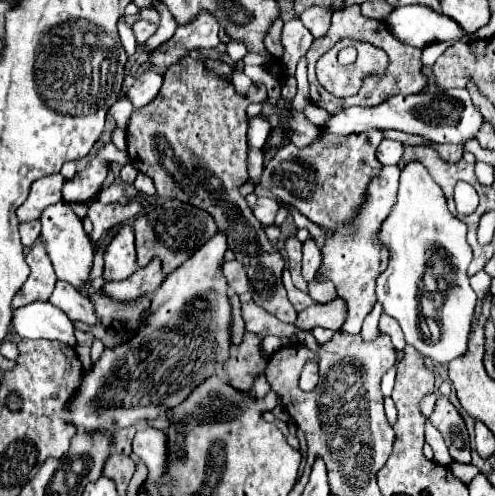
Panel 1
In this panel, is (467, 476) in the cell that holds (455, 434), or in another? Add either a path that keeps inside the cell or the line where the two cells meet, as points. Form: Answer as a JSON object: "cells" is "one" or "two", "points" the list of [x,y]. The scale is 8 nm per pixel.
{"cells":"two","points":[[454,461],[465,464],[471,463]]}

